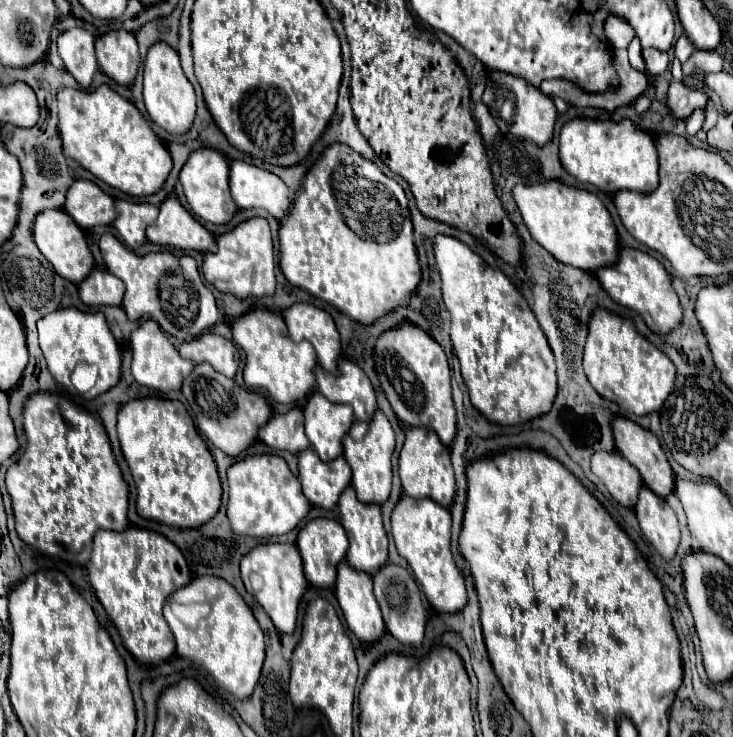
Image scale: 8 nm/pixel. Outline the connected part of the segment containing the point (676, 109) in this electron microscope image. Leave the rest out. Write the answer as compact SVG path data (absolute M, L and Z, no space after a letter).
M670 82L668 94L666 94L666 106L674 118L686 120L694 110L704 108L706 102L708 102L708 96L702 90L690 90L680 82Z

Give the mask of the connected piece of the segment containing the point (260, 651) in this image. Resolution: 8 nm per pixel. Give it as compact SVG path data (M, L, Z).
M198 576L166 600L164 618L182 658L202 666L220 688L238 700L252 696L264 662L264 632L232 584L218 576Z

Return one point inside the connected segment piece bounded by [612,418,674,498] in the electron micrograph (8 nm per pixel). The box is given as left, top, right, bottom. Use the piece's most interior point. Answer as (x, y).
(639, 446)

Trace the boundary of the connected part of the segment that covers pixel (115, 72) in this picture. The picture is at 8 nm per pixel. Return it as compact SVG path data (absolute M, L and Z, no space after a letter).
M120 28L96 38L96 58L100 70L120 86L130 86L140 66L138 44L132 32Z

